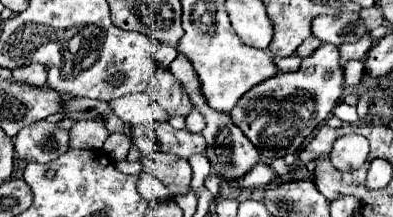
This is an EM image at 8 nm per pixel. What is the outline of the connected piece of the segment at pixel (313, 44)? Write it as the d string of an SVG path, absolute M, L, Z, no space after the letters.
M307 37L303 43L301 43L301 47L297 49L297 55L299 57L309 57L309 53L313 53L313 49L317 49L321 45L321 41L317 41L317 37Z

